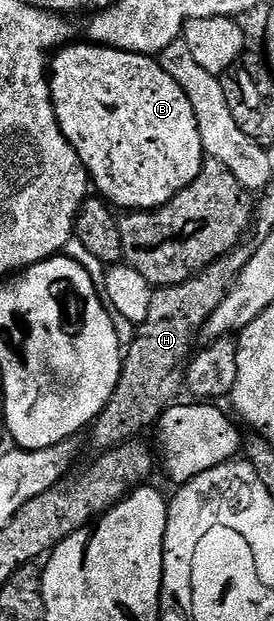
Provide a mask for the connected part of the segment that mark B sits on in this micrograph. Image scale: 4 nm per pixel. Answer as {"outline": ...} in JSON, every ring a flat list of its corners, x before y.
{"outline":[[68,44,54,55,53,69,49,74,51,96,55,104,55,118,59,122,60,132,67,137,71,147,76,150,84,166,87,167,87,172,94,189,96,186,100,190,96,191,112,207,124,206,124,211,127,212,159,209,160,206,165,205,169,200,173,200,173,196,177,196,180,190,191,186,193,180,197,180,197,176,203,171,205,153,199,138,198,122,194,117,193,110,186,96,174,79,162,70,154,57,145,54,132,54,129,50,114,50,112,46,97,46,94,44,86,44,87,46,75,45]]}

